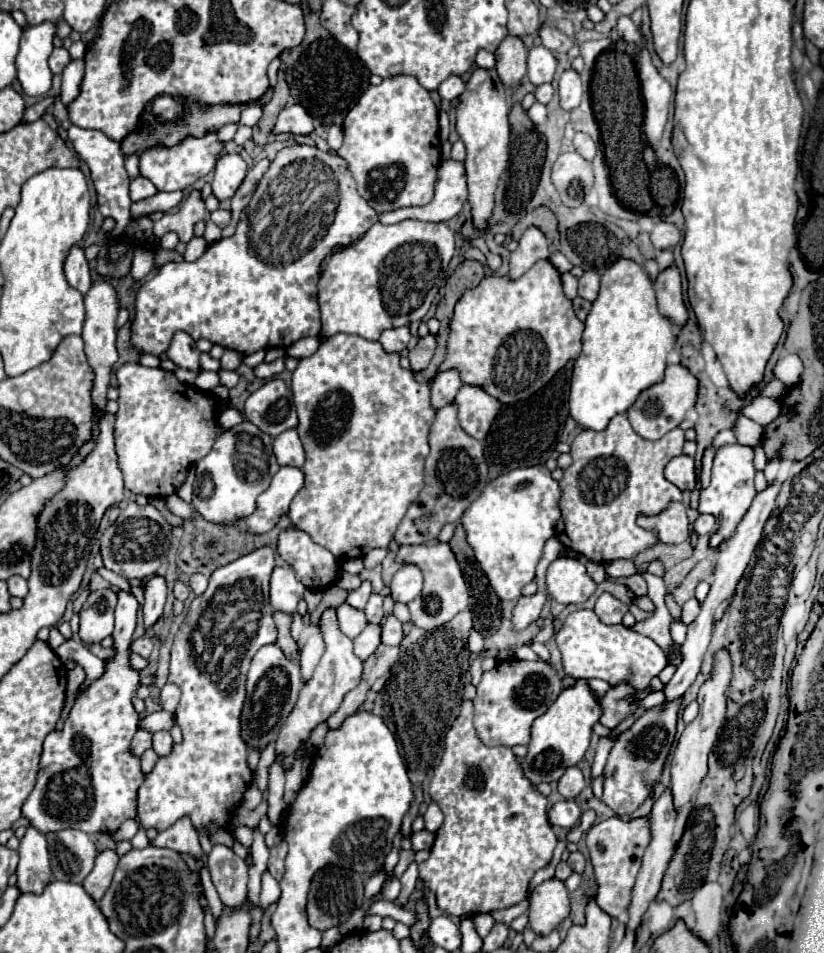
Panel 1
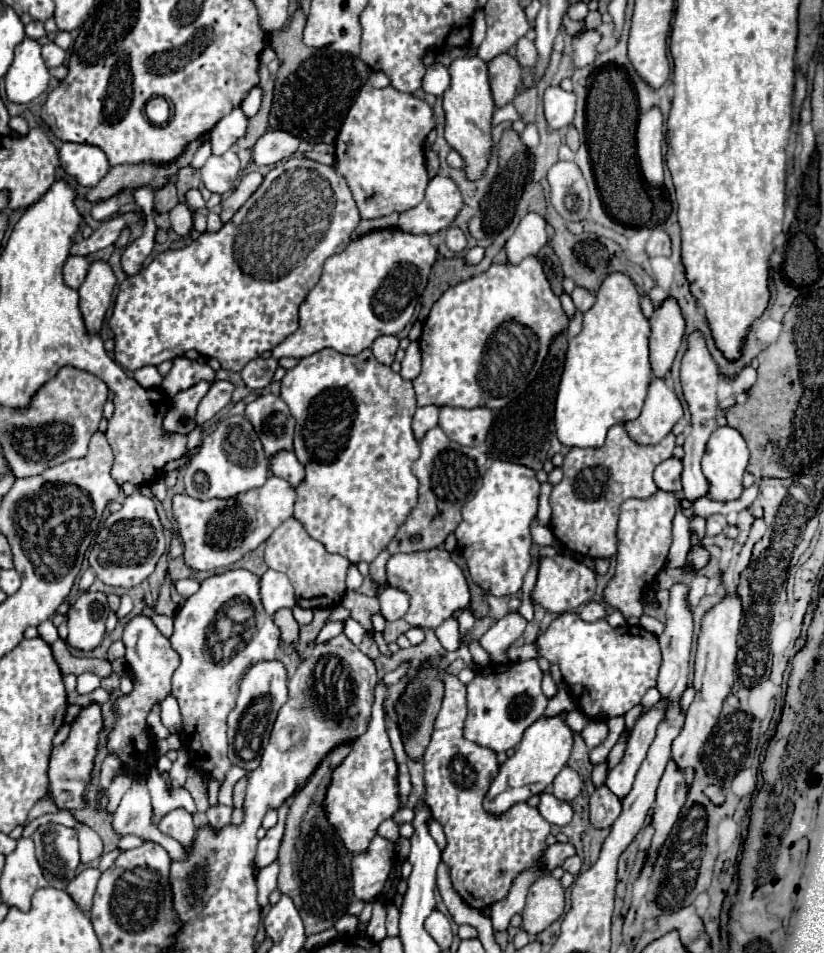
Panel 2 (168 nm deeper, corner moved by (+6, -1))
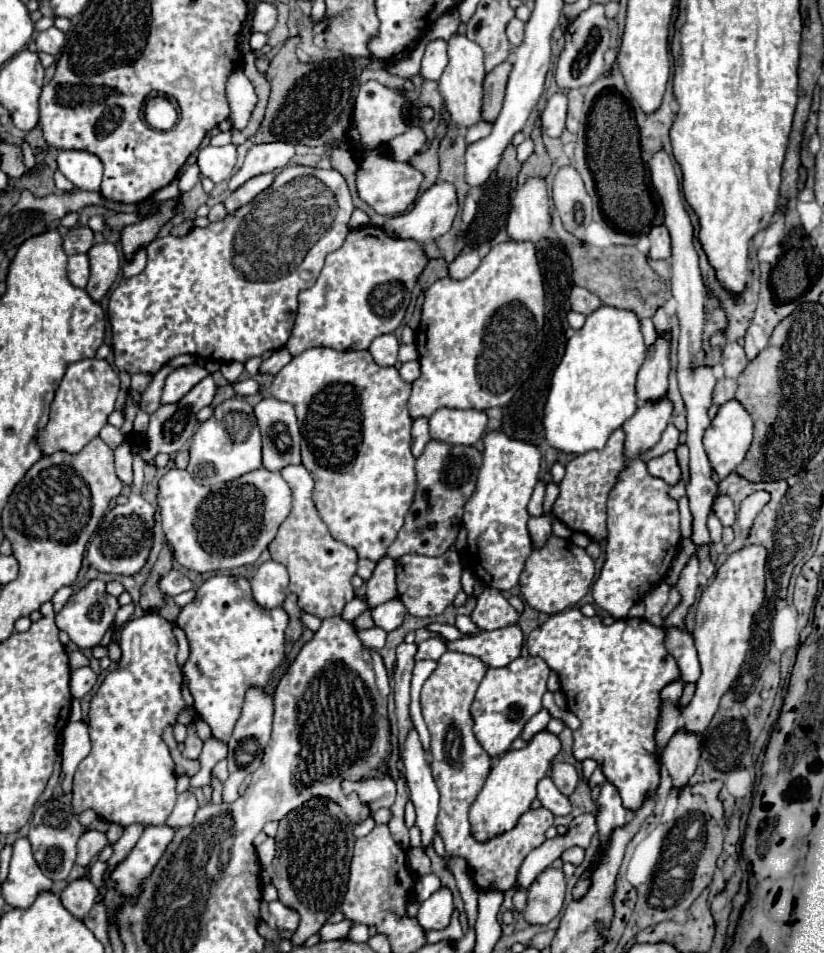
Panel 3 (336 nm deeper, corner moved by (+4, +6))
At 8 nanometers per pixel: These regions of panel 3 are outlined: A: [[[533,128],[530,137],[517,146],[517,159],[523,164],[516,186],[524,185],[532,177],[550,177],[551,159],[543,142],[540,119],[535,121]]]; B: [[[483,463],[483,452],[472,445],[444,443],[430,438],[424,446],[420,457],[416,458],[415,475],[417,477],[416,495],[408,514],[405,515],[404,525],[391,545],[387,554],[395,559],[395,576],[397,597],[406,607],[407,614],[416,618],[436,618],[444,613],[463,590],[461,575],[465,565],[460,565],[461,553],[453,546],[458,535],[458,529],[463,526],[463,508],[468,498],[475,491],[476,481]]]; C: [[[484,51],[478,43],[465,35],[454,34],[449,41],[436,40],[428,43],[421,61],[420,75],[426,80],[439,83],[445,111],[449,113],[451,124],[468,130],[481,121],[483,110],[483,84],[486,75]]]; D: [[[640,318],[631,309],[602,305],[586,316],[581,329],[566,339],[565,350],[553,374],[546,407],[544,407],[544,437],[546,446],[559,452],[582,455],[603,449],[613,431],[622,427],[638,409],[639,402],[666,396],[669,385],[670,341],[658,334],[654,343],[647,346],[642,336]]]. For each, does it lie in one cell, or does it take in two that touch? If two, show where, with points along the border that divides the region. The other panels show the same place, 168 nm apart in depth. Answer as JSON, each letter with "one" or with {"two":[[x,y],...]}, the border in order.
{"A":{"two":[[529,138],[533,141],[533,150],[523,164]]},"B":{"two":[[452,548],[448,548],[436,556],[417,553],[401,554],[395,560]]},"C":{"two":[[447,41],[448,61],[437,81]]},"D":{"two":[[647,346],[644,360],[637,370],[635,380],[635,392],[639,401]]}}

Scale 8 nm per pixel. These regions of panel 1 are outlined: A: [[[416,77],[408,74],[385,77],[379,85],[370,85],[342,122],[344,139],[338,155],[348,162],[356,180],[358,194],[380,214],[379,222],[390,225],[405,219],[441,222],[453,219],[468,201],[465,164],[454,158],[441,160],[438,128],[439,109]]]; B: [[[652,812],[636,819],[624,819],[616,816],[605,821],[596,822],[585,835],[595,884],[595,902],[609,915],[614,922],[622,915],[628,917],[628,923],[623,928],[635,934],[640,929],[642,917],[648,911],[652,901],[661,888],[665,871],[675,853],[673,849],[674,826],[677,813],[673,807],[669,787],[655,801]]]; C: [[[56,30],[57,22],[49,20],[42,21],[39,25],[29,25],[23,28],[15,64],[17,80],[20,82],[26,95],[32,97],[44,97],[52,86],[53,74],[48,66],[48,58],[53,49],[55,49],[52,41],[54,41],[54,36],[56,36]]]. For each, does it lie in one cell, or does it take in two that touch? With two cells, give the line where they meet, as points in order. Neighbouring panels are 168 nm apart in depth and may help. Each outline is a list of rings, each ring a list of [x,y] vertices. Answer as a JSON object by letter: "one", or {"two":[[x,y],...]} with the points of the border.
{"A":{"two":[[441,160],[436,171],[433,196],[426,204],[395,208],[380,214]]},"B":{"two":[[650,814],[648,827],[651,835],[641,857],[625,915]]},"C":"one"}

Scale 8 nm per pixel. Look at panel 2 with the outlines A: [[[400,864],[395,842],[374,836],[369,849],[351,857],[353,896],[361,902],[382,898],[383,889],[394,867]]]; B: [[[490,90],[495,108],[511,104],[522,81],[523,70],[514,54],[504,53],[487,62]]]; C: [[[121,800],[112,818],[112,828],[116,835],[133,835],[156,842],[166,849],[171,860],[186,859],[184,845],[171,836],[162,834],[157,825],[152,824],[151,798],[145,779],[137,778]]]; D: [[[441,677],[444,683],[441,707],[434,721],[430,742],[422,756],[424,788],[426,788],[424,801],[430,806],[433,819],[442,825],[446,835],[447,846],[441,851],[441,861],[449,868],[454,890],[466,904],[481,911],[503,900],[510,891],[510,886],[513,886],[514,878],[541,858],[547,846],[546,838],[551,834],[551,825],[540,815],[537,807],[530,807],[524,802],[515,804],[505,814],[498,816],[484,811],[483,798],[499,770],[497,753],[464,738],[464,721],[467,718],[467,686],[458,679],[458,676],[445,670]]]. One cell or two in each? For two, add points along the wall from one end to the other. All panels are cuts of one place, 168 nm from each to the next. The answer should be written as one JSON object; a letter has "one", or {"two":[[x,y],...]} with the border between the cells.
{"A":"one","B":"one","C":"one","D":"one"}

